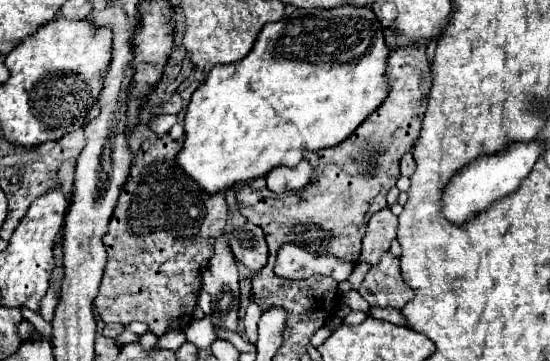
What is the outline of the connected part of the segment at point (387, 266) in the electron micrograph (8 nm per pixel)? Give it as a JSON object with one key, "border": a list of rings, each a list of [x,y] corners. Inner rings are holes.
{"border":[[[384,253],[380,261],[370,267],[358,293],[370,305],[394,309],[402,309],[412,299],[412,291],[400,273],[400,259],[392,253]]]}

